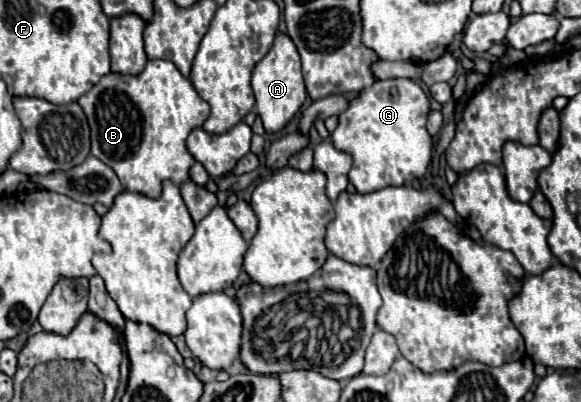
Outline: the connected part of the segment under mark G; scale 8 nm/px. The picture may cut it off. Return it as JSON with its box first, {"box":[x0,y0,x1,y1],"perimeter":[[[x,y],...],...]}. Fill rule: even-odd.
{"box":[331,77,433,193],"perimeter":[[[405,77],[379,79],[349,101],[349,107],[339,115],[331,141],[337,149],[347,151],[353,157],[349,181],[355,185],[357,193],[405,185],[427,173],[433,147],[433,139],[425,129],[429,111],[431,101],[423,87]]]}

